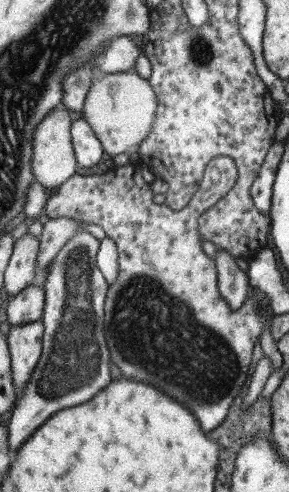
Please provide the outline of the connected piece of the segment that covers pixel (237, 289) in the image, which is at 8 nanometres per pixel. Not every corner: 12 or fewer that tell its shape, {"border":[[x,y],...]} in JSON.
{"border":[[216,249],[216,285],[236,312],[248,296],[247,275]]}

